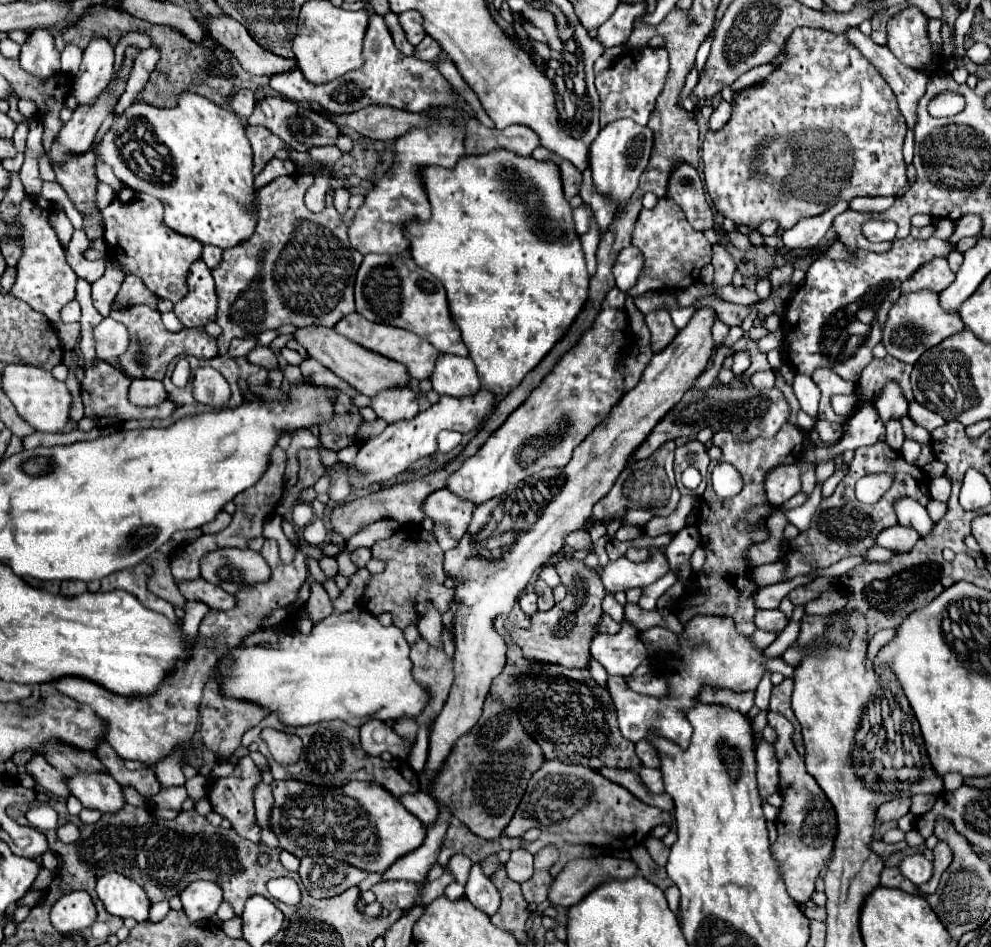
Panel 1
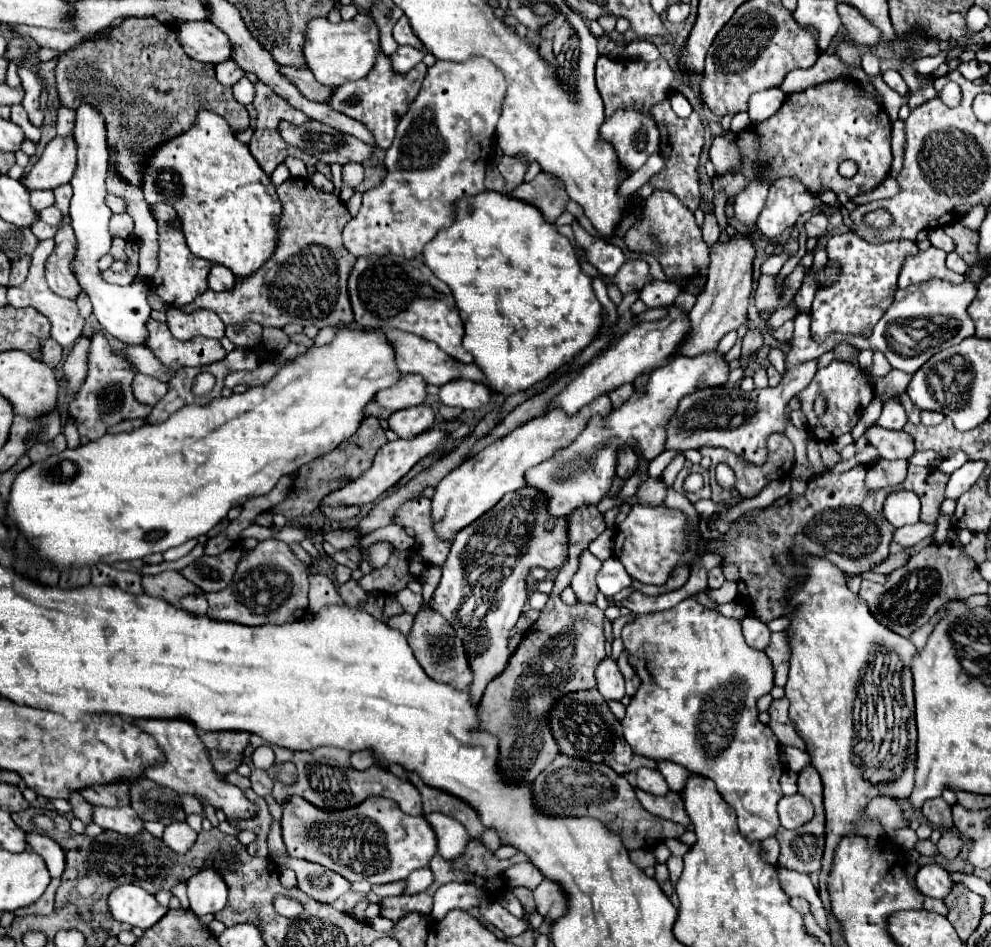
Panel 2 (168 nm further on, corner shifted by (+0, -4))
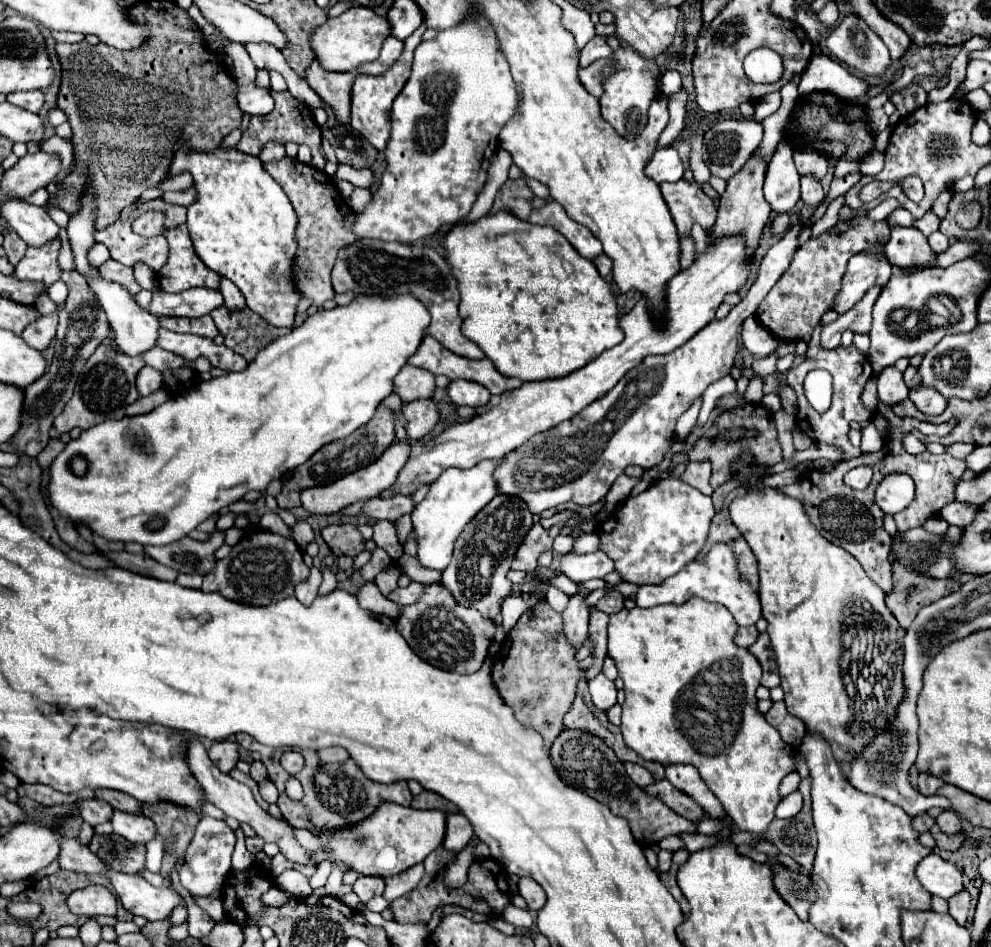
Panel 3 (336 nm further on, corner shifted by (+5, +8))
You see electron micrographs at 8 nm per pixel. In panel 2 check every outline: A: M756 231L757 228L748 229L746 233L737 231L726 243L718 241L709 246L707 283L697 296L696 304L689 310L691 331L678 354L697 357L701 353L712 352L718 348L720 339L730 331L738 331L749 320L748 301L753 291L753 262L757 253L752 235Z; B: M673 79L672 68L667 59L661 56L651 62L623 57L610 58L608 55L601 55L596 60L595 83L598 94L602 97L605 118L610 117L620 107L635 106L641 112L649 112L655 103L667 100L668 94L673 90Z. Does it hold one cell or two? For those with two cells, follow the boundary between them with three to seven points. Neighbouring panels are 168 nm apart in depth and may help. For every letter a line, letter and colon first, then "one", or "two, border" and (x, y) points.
A: one
B: one

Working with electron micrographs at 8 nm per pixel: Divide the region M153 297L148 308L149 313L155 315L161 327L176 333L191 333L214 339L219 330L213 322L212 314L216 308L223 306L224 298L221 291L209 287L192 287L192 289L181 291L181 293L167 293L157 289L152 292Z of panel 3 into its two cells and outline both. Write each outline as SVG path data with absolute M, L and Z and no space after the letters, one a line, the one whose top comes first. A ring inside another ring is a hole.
M192 287L181 293L167 293L157 289L148 308L149 313L157 318L196 318L215 313L216 308L223 306L221 291L209 287Z
M212 314L196 318L170 318L170 316L164 316L158 318L158 320L161 327L176 333L191 333L210 339L214 339L219 334L219 330L213 322Z

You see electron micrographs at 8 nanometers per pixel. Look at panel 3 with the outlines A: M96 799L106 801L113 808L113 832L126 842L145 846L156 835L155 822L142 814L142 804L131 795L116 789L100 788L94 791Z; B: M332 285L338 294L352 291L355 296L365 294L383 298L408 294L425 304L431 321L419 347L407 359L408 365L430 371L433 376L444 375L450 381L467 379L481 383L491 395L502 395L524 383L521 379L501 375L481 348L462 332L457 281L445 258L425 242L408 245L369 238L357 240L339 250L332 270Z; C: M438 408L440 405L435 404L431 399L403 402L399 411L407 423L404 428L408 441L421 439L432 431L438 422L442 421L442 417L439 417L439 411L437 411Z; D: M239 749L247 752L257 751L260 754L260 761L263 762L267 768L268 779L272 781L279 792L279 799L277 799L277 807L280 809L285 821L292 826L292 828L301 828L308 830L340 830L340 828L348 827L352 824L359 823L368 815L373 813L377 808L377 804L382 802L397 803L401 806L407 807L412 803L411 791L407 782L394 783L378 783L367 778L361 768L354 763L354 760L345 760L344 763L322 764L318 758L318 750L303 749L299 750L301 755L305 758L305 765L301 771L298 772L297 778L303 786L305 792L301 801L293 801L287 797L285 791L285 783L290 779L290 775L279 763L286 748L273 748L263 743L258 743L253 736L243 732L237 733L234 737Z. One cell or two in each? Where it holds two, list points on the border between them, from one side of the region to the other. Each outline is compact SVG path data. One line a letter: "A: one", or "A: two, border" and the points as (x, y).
A: two, border (114, 809), (128, 812), (141, 814)
B: two, border (426, 334), (430, 334), (445, 347), (457, 354), (470, 358), (485, 357)
C: one
D: one

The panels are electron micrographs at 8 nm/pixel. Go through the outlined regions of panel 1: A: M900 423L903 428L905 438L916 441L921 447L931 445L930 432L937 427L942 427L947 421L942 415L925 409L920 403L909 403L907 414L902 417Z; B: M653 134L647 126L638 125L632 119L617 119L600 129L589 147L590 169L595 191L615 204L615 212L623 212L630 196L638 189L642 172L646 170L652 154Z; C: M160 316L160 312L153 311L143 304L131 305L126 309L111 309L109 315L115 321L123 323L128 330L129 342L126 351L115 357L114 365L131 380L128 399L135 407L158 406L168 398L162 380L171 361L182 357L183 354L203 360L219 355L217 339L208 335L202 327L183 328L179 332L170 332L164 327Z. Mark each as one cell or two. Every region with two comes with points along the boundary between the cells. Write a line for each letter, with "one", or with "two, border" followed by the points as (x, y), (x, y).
A: two, border (907, 413), (916, 424), (929, 432)
B: one
C: two, border (131, 380), (135, 378), (150, 378), (161, 381)

